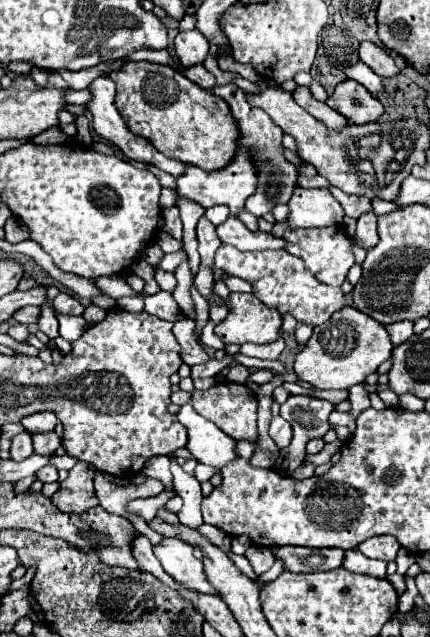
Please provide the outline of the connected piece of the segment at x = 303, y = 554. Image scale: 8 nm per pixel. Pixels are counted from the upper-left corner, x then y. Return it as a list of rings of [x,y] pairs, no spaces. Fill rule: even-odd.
[[[275,547],[273,555],[283,563],[285,571],[311,573],[331,571],[343,565],[343,549],[305,549],[305,547]]]

